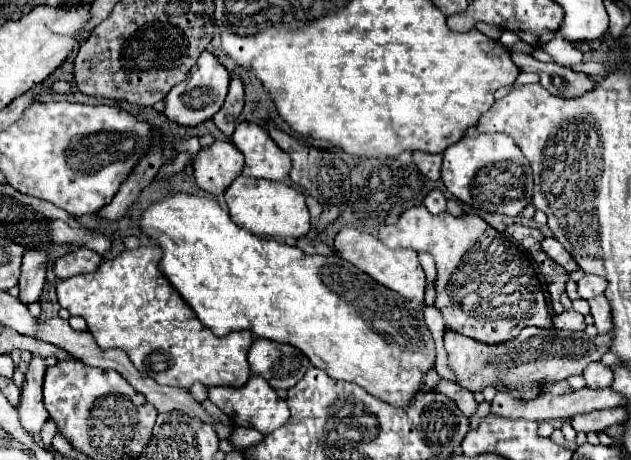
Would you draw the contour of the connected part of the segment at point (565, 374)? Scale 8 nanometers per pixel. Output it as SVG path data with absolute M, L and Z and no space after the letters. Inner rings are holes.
M527 326L519 332L517 338L511 338L507 342L499 342L499 344L483 344L479 340L467 338L459 332L447 330L445 332L445 350L449 356L449 368L457 378L457 384L471 390L471 392L481 392L487 386L499 386L503 384L505 388L513 388L519 390L521 400L531 400L537 398L543 390L543 384L551 384L551 382L559 382L565 380L573 374L581 374L583 368L591 362L597 362L611 344L611 334L603 334L603 336L587 336L585 332L565 332L565 330L557 330L557 328L537 328L537 326Z

